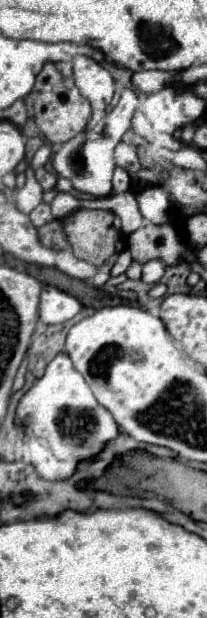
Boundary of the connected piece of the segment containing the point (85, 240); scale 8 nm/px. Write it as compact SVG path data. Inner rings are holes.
M78 209L76 213L62 219L62 223L72 253L78 259L100 267L108 257L114 255L116 237L120 233L116 233L112 211Z

